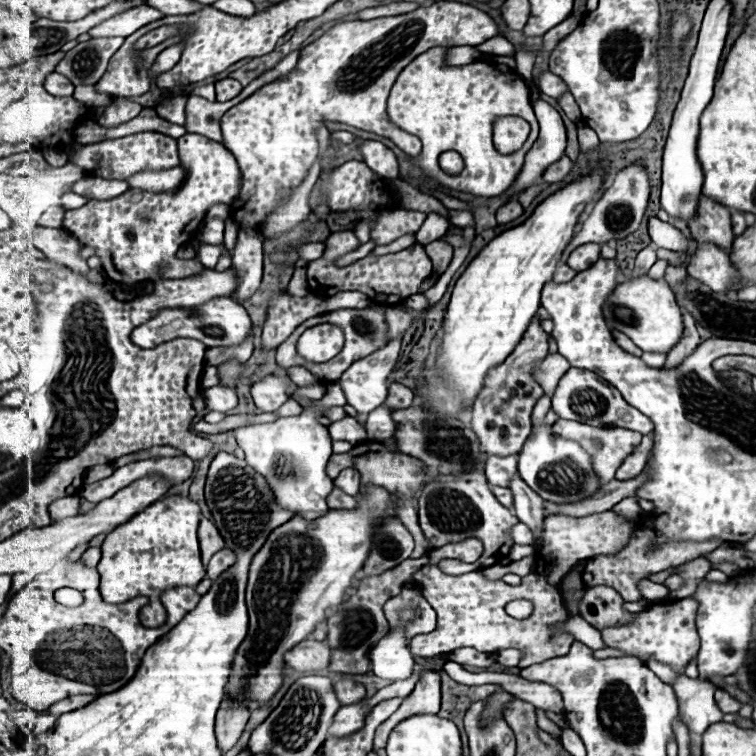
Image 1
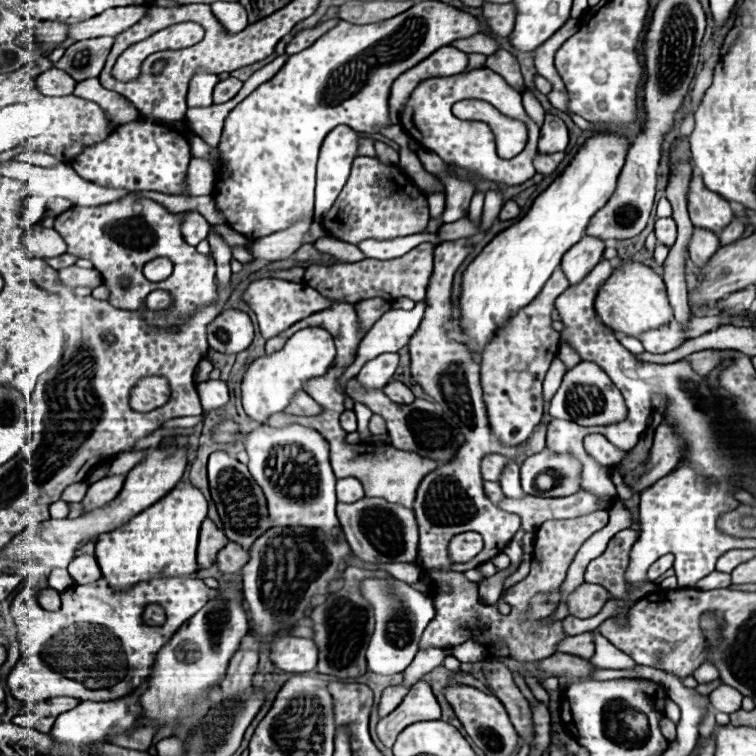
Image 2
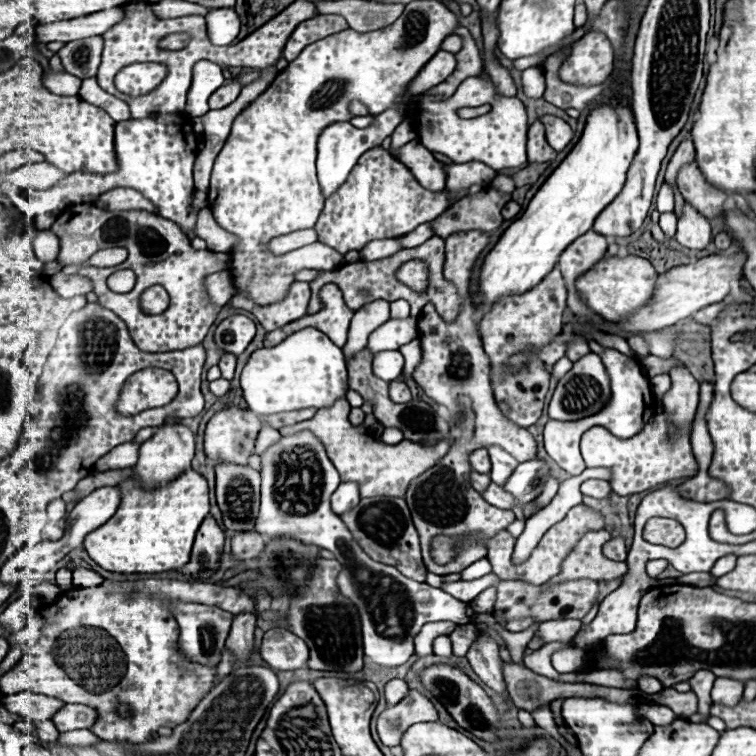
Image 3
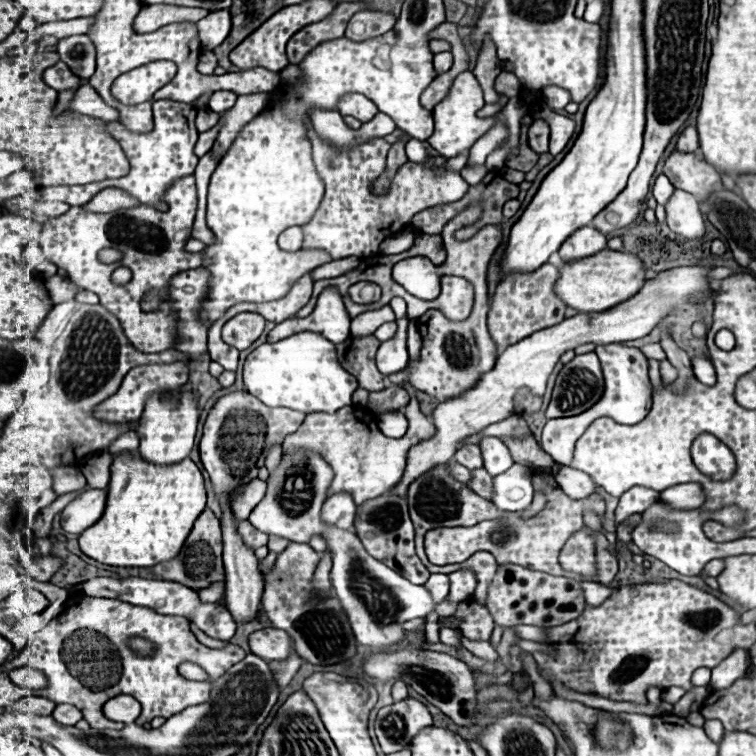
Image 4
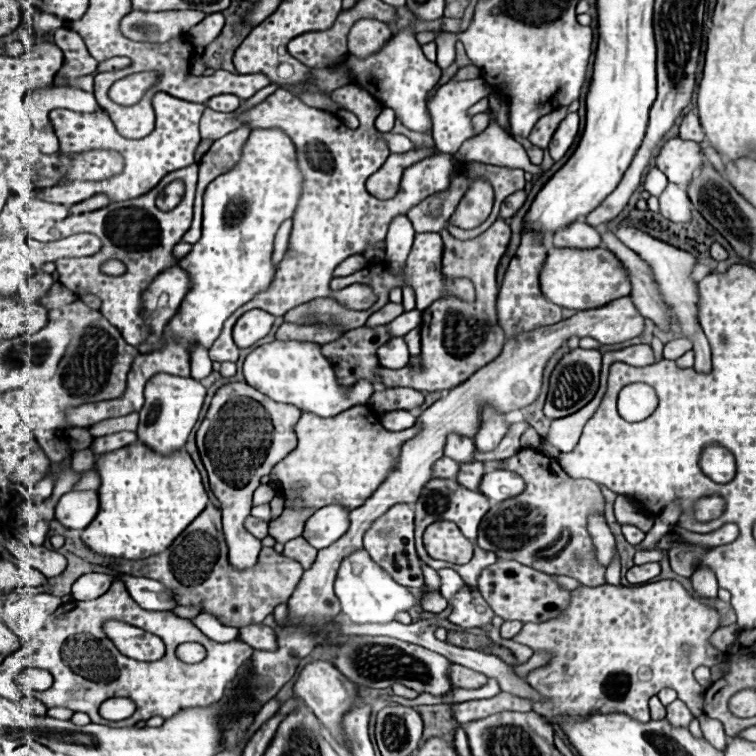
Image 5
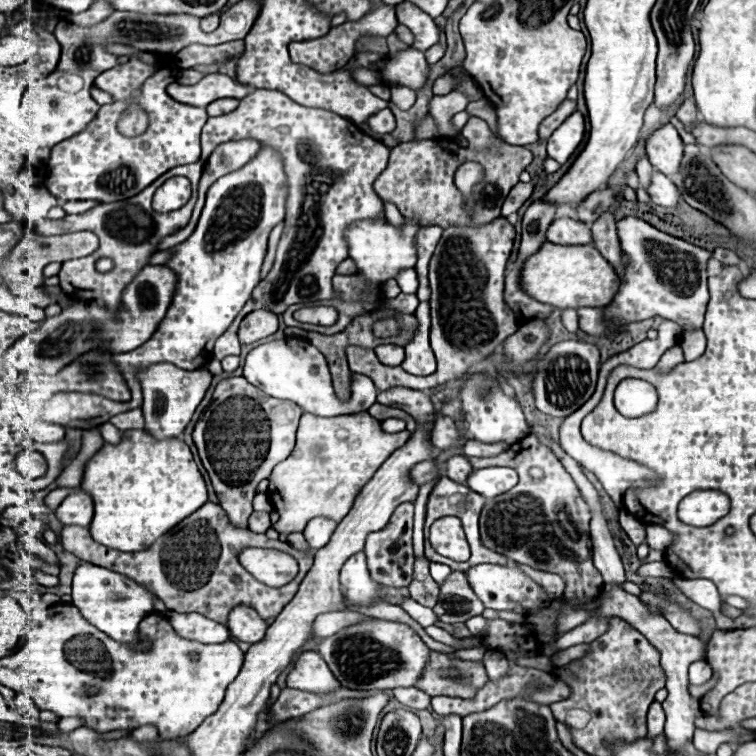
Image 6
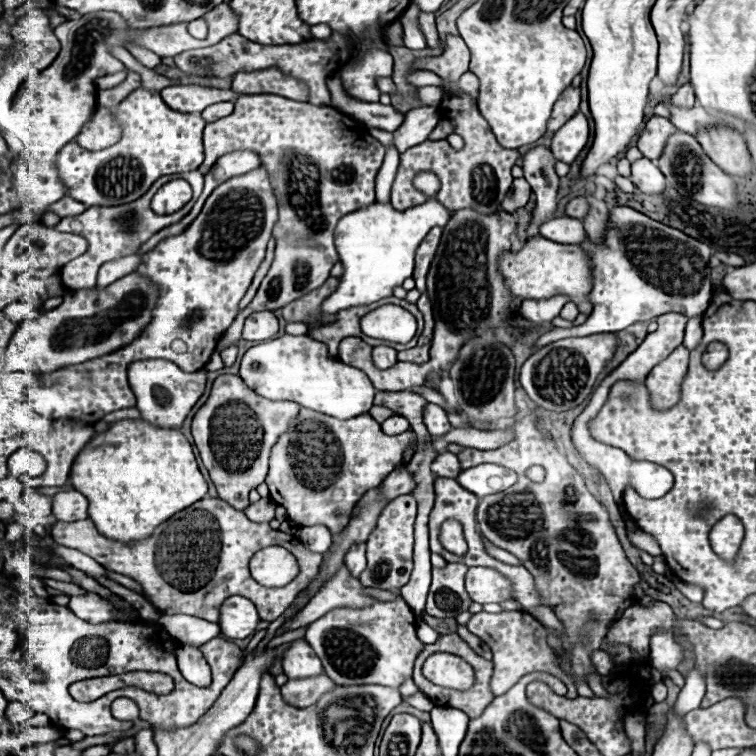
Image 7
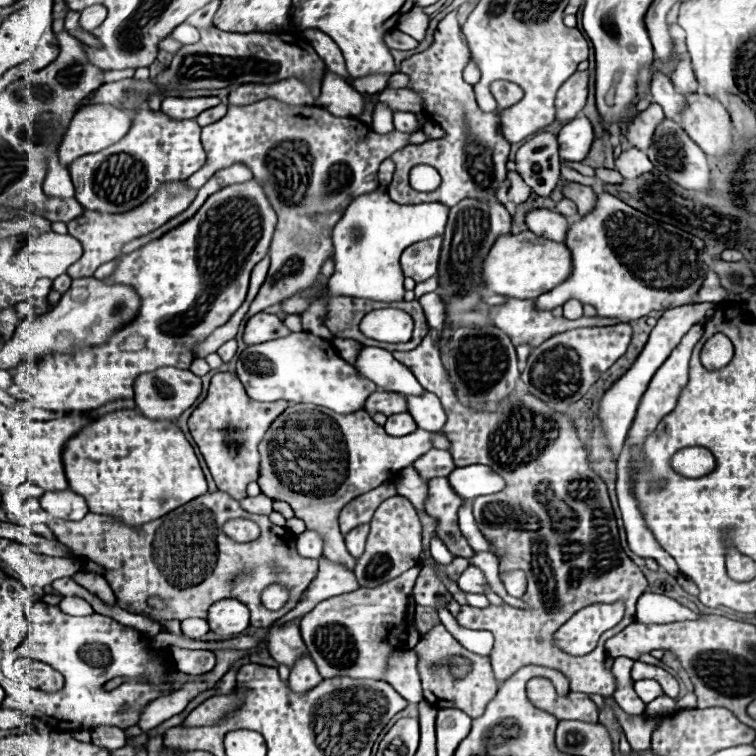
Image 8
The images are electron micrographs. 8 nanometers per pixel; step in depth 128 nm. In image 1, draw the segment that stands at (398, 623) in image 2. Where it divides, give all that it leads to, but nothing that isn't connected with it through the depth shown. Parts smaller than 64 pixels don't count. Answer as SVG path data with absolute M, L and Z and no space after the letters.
M402 632L386 634L372 648L370 662L372 662L372 672L378 678L384 678L390 682L410 678L414 670L414 660L412 660L412 654L406 646L406 638Z

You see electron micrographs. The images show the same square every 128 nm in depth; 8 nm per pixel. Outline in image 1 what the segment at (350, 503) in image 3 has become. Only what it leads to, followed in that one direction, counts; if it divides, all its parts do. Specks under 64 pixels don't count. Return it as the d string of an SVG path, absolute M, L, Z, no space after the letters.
M344 468L344 470L340 472L340 476L334 480L334 484L336 484L338 488L342 488L346 494L356 496L358 490L360 490L360 476L358 476L358 470L354 470L354 468Z

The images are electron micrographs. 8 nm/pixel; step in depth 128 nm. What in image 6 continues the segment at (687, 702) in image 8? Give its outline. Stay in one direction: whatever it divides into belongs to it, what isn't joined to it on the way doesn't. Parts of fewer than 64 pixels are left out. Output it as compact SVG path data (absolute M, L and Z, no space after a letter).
M698 660L698 662L690 664L690 684L694 684L694 686L704 684L710 680L710 676L712 676L712 668L708 666L708 662Z

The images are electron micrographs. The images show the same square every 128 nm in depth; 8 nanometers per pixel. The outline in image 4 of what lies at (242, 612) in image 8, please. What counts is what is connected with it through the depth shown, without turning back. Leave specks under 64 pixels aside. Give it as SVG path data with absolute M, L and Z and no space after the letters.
M262 628L250 634L250 650L252 654L264 660L286 660L294 652L292 638L284 630L278 628Z

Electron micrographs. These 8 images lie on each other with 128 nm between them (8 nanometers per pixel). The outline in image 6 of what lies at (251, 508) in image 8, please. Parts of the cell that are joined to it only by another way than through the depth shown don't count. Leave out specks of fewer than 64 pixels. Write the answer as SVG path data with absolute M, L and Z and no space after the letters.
M252 512L248 520L248 528L252 532L266 532L270 528L270 514L268 512Z

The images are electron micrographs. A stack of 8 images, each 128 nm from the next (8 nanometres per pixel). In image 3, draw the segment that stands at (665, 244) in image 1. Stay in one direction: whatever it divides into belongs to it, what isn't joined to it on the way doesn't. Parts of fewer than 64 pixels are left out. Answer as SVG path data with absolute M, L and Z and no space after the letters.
M660 214L660 228L668 238L674 238L676 234L676 222L678 218L674 214Z

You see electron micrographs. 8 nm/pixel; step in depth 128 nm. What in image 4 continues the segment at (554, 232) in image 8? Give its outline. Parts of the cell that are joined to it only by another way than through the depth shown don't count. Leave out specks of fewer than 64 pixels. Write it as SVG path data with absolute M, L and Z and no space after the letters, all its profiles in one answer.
M586 226L584 230L578 230L576 234L572 234L572 238L568 238L560 246L558 254L564 262L574 262L574 260L582 260L602 252L606 248L606 242L608 240L602 232L598 232L592 226Z

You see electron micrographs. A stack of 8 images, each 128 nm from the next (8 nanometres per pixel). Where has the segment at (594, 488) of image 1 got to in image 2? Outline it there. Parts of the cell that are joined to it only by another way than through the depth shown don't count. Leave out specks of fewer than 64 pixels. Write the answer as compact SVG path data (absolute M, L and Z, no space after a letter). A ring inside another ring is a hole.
M555 357L548 368L548 374L546 374L546 380L544 380L544 386L542 386L542 394L544 394L544 406L550 404L550 398L554 396L554 392L558 390L560 382L562 382L562 376L564 376L566 368L564 364ZM544 448L538 454L528 456L522 466L520 466L520 482L524 492L532 494L532 496L550 496L550 498L560 498L560 496L570 496L582 490L580 482L580 470L582 464L578 458L570 456L570 454L556 454L548 448ZM538 474L550 474L556 484L552 490L542 492L536 488L534 480Z

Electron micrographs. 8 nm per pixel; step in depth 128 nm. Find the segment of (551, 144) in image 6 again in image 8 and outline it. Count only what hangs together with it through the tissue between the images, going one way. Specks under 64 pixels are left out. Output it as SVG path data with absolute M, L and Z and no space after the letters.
M578 116L570 120L558 134L558 144L560 144L560 158L568 162L580 162L586 158L590 152L594 134L592 134L592 124L586 116Z

